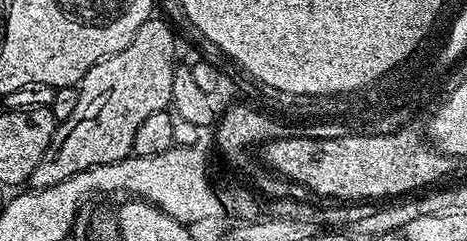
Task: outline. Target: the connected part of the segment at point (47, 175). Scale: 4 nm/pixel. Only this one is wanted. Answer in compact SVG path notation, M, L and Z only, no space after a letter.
M150 16L141 25L139 32L135 32L135 40L131 40L131 44L123 48L123 52L107 56L81 77L79 104L75 104L75 112L71 112L67 120L59 123L47 152L43 152L43 160L39 160L39 168L35 168L29 178L28 185L32 189L51 188L55 184L63 184L63 180L75 176L75 172L83 172L99 164L111 164L130 157L135 144L135 131L141 127L143 120L147 120L147 116L152 116L154 112L166 109L172 103L171 84L175 69L173 57L177 54L177 42L173 39L172 28L157 17Z

